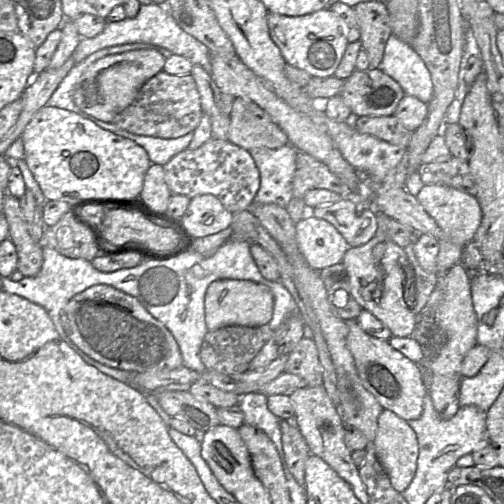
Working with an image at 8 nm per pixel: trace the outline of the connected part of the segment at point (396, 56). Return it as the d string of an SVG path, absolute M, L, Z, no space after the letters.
M393 33L388 38L378 68L397 81L405 95L414 96L426 104L431 101L433 83L426 64L410 44Z

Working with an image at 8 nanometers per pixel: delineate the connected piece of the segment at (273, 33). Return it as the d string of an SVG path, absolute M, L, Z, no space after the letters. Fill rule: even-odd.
M329 7L302 16L268 12L267 24L270 37L287 64L304 70L312 77L334 75L349 42L340 19Z

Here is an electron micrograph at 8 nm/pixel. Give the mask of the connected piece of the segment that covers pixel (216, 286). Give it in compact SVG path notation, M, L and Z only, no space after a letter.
M221 279L213 281L205 294L205 321L209 331L238 325L258 327L269 324L274 309L274 296L269 287L250 280Z

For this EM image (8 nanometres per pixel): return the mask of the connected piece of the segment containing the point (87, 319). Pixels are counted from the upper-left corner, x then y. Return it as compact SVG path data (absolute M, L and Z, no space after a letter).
M93 285L73 296L61 311L66 335L85 354L114 369L132 373L170 371L183 366L180 348L168 328L154 318L141 302L110 285Z

